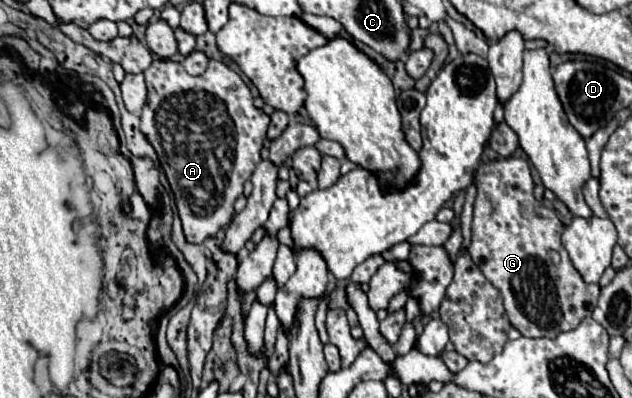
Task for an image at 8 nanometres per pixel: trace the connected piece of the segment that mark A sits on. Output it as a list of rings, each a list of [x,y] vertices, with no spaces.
[[[157,57],[157,59],[151,63],[151,67],[145,69],[145,81],[147,81],[147,91],[149,91],[149,95],[147,95],[147,103],[145,103],[143,111],[141,111],[141,131],[149,137],[151,145],[155,147],[155,151],[157,151],[157,155],[159,155],[159,163],[161,163],[161,167],[163,167],[167,179],[169,179],[169,185],[171,185],[171,189],[173,189],[173,193],[175,193],[175,203],[177,203],[177,207],[179,207],[179,217],[181,217],[181,221],[183,221],[183,231],[185,231],[185,235],[187,235],[187,241],[189,241],[189,243],[203,243],[207,237],[215,235],[223,225],[229,225],[229,223],[231,223],[231,219],[233,219],[233,215],[235,215],[233,203],[235,203],[235,199],[243,193],[245,181],[251,177],[253,169],[257,167],[257,163],[259,163],[259,159],[261,159],[261,147],[263,147],[263,139],[265,139],[265,135],[267,135],[269,115],[263,113],[263,109],[257,109],[257,107],[253,105],[253,97],[251,97],[249,87],[245,85],[245,81],[243,81],[231,67],[227,67],[223,61],[217,61],[217,59],[209,59],[207,71],[205,71],[203,75],[193,77],[193,75],[189,75],[189,73],[185,71],[185,67],[183,67],[179,61]]]

